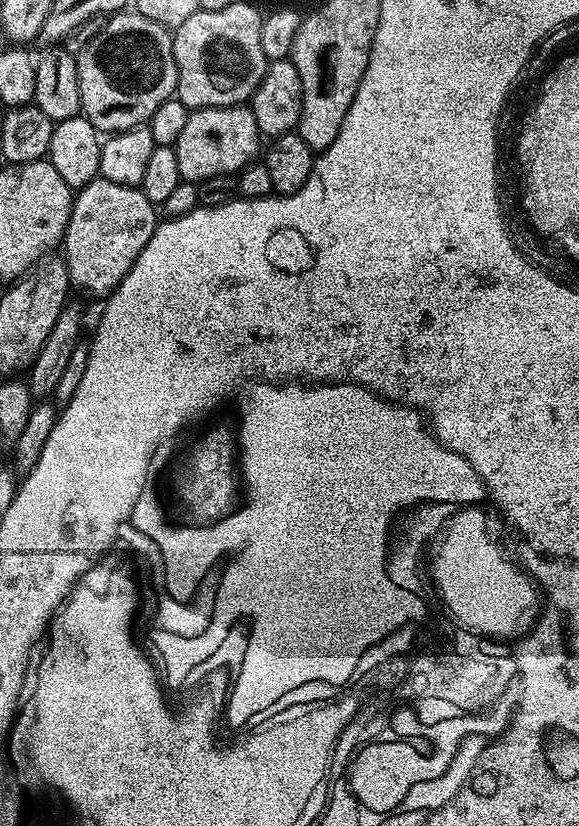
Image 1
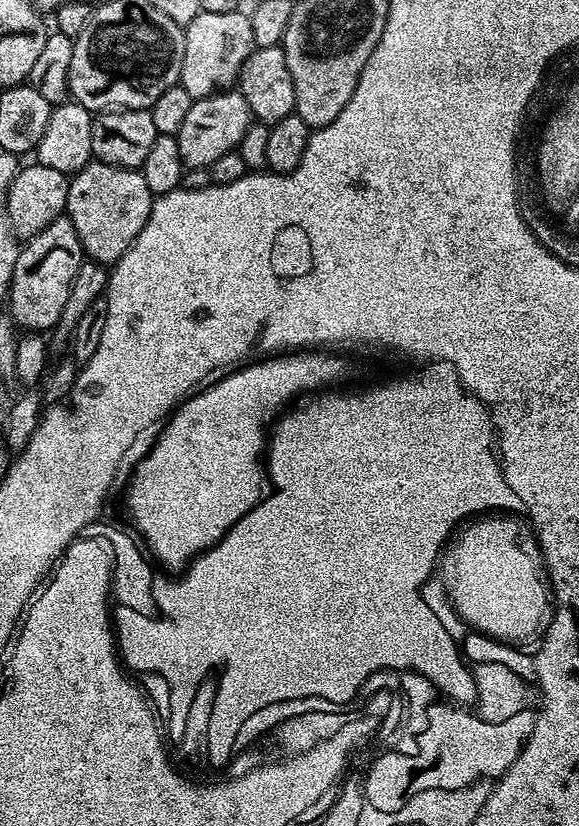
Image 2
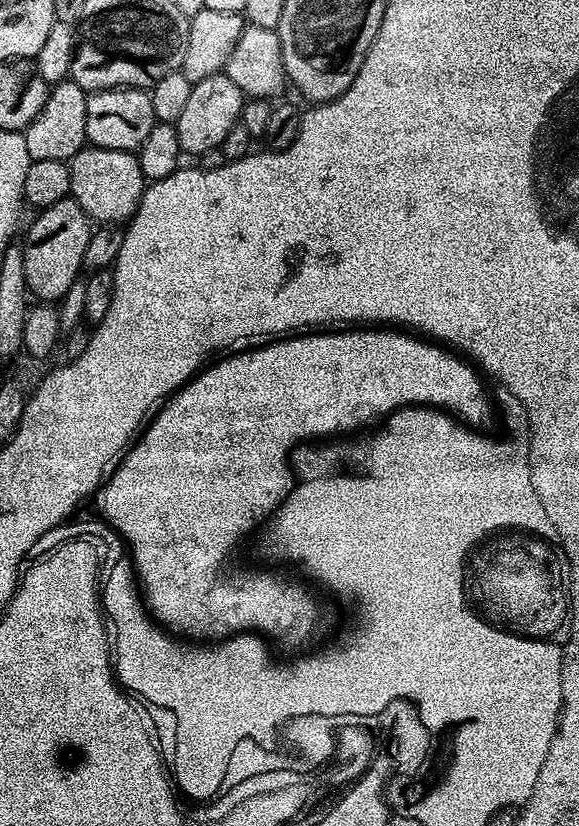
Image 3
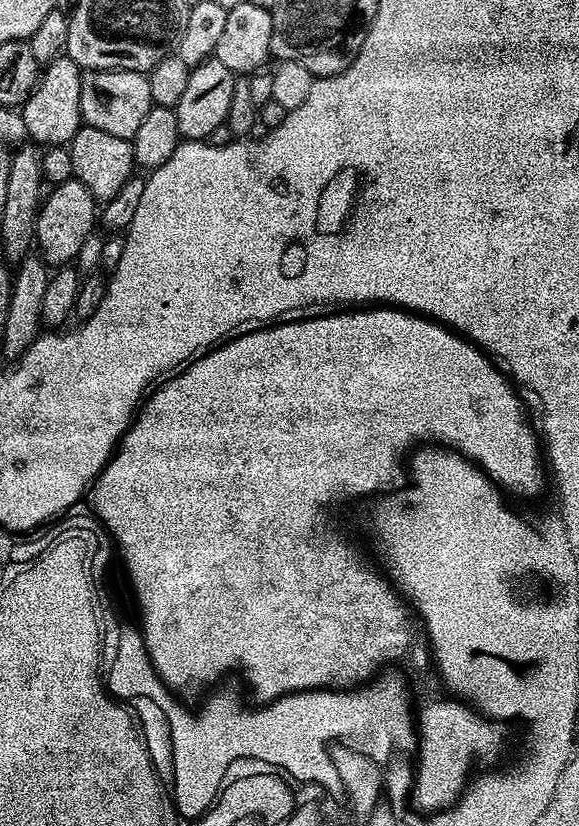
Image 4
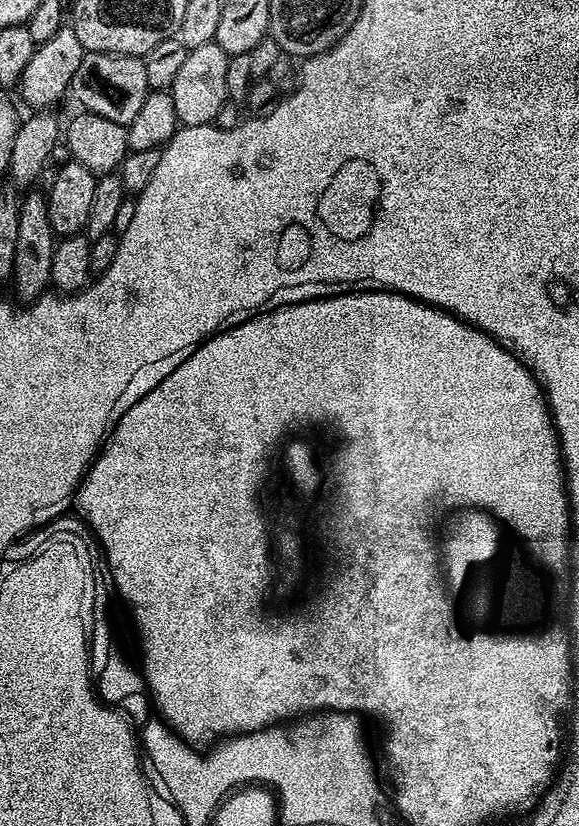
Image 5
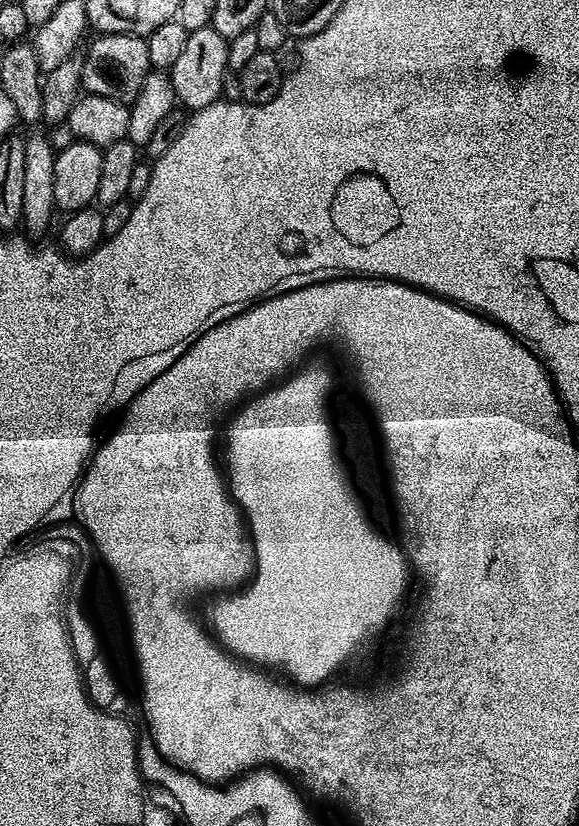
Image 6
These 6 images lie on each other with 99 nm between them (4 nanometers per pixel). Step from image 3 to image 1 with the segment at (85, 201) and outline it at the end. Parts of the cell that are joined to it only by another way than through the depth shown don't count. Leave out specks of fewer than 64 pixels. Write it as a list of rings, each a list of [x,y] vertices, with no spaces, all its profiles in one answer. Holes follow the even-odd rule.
[[[97,178],[85,188],[79,189],[72,202],[70,222],[66,226],[62,241],[62,249],[64,248],[62,259],[64,265],[68,267],[69,285],[73,289],[81,288],[92,296],[100,296],[99,298],[111,296],[112,291],[122,282],[122,278],[126,278],[130,266],[134,266],[138,254],[142,254],[146,242],[150,242],[158,223],[156,212],[158,212],[157,205],[152,204],[150,198],[146,198],[146,194],[139,186],[126,186]]]

